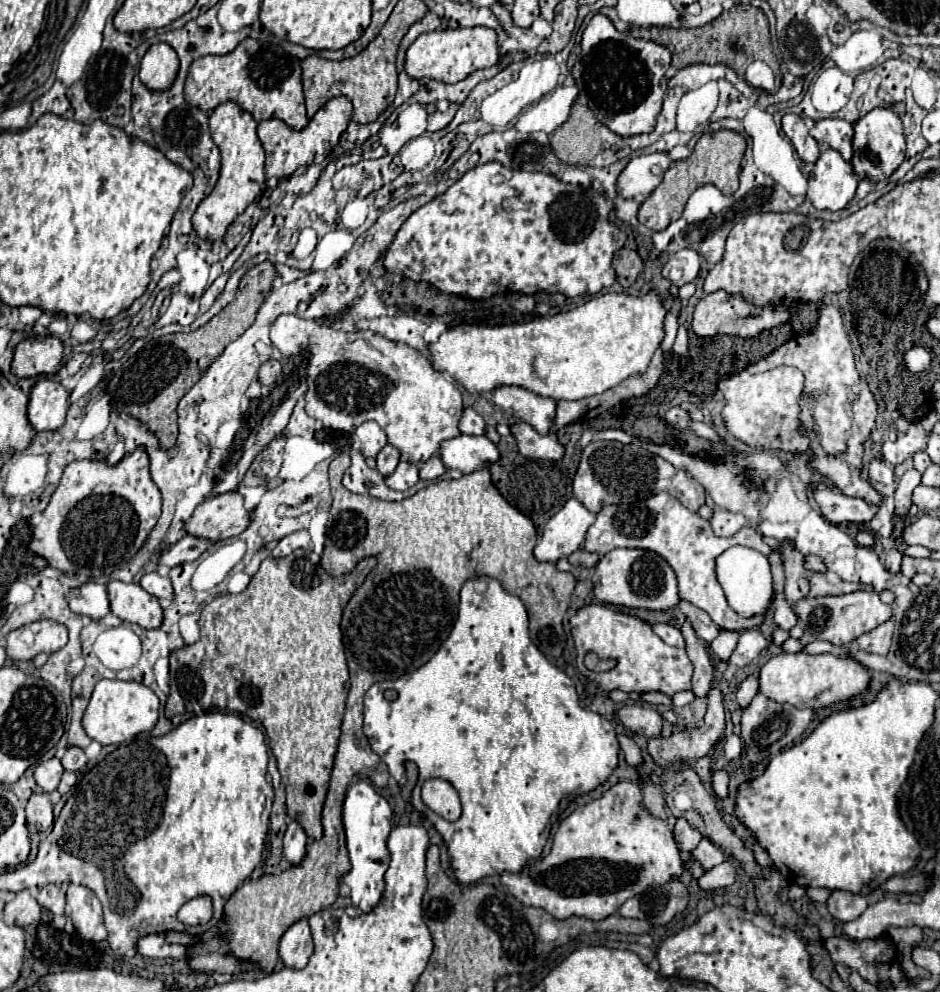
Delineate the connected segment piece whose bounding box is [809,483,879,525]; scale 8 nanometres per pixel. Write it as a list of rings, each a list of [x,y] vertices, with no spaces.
[[[811,483],[809,485],[813,489],[813,497],[823,513],[823,517],[835,525],[843,523],[843,521],[851,521],[851,523],[869,523],[875,513],[879,511],[879,507],[857,499],[857,497],[847,497],[837,489],[831,489],[827,485],[821,483]]]

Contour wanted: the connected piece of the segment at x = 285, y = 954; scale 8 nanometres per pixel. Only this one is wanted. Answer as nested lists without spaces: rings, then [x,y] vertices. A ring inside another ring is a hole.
[[[299,919],[281,937],[279,957],[285,963],[285,967],[301,969],[307,965],[313,949],[315,945],[311,941],[311,927],[307,925],[307,919]]]

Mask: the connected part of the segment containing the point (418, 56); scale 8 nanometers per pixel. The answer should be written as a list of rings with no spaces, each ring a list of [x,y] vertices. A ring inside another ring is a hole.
[[[467,27],[467,29],[437,29],[431,33],[423,33],[415,39],[415,43],[407,49],[405,71],[415,79],[437,79],[445,83],[457,83],[471,75],[477,69],[493,67],[499,59],[497,33],[487,27]]]

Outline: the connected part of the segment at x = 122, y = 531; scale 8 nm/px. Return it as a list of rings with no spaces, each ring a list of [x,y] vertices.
[[[137,449],[135,453],[125,455],[117,465],[107,465],[105,461],[73,461],[63,471],[59,487],[43,511],[39,525],[33,529],[29,549],[45,557],[51,567],[71,575],[81,573],[89,579],[95,579],[123,567],[139,551],[149,531],[155,527],[159,515],[161,493],[149,477],[149,457],[145,451]]]

